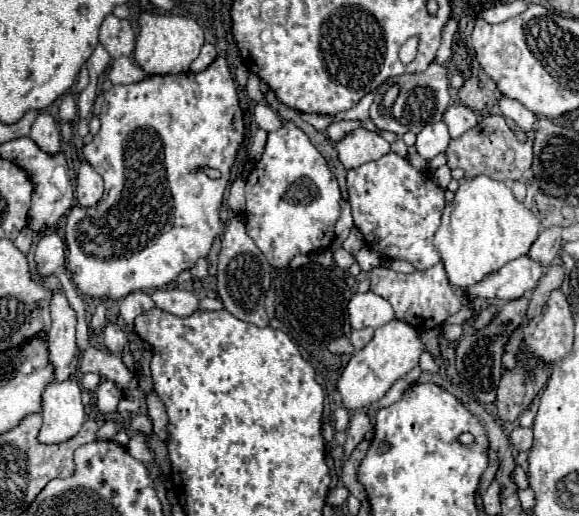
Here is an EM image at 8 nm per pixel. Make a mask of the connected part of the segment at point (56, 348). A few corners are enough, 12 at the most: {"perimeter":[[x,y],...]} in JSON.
{"perimeter":[[63,292],[51,298],[49,358],[67,380],[75,356],[77,314]]}

